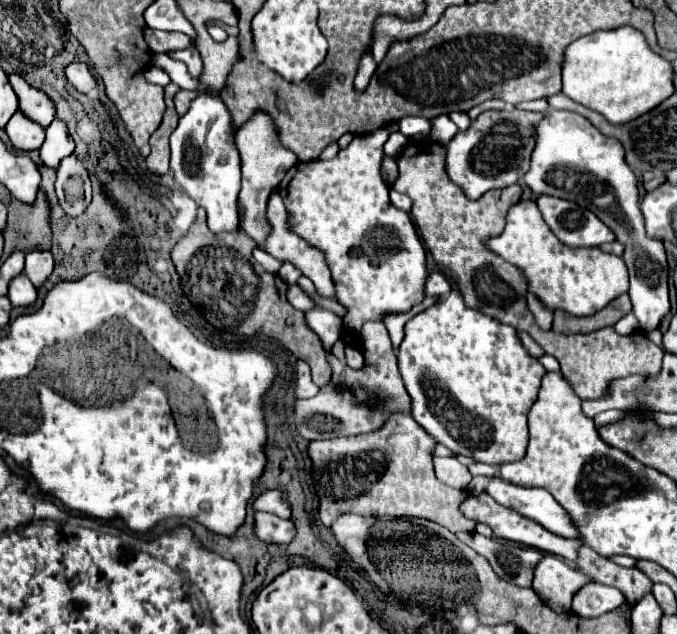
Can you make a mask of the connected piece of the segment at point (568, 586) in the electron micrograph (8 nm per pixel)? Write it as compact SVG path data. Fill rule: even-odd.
M544 555L536 565L532 589L556 613L570 613L574 593L586 583L592 583L590 577L578 573L572 563L564 563L556 555Z

